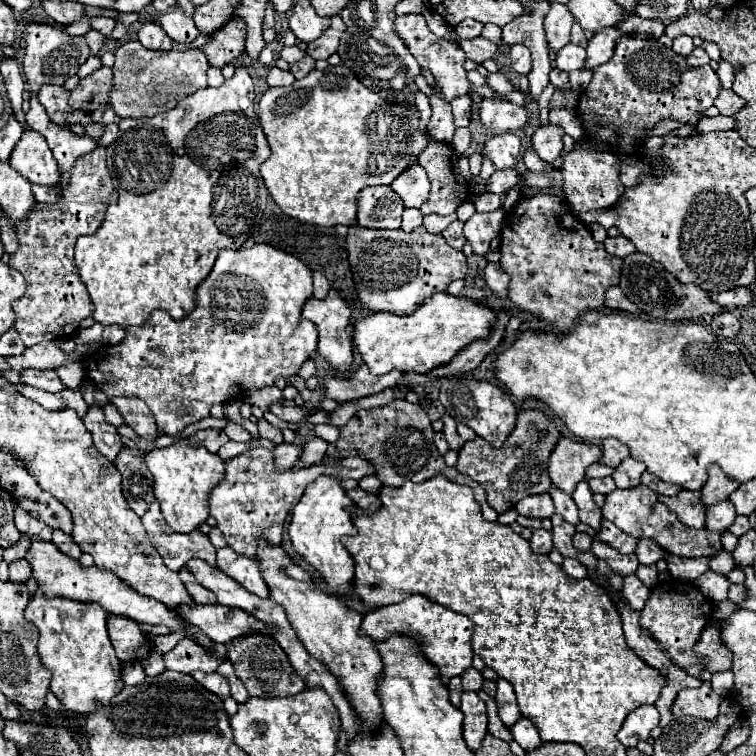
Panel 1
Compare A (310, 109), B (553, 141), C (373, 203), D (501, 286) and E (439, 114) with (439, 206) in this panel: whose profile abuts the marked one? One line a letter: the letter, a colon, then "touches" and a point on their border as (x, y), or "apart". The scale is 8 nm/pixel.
A: touches (423, 150)
B: apart
C: apart
D: apart
E: touches (439, 141)

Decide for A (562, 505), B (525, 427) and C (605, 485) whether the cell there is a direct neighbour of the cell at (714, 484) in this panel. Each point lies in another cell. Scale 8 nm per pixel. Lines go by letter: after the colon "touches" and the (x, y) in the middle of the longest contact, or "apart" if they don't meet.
A: apart
B: apart
C: apart

